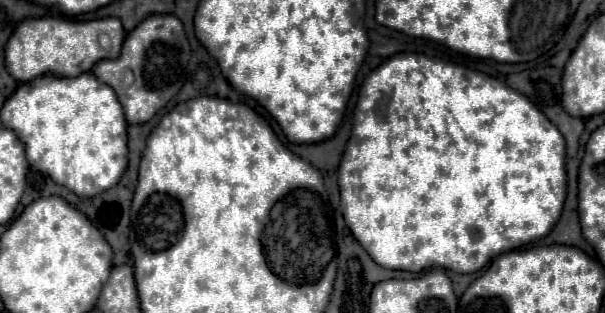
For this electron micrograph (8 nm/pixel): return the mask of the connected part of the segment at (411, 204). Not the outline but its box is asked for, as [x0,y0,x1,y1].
[339,53,567,273]

